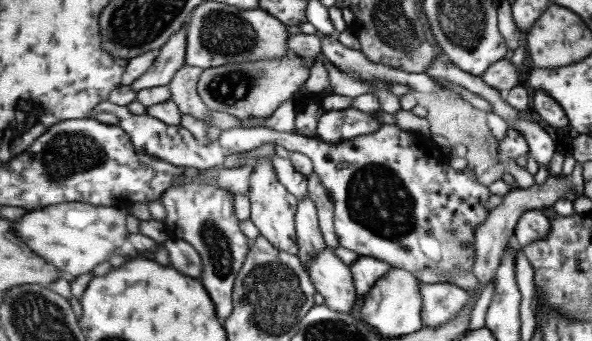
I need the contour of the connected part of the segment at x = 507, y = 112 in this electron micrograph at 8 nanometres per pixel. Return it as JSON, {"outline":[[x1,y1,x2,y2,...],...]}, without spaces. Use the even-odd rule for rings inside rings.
{"outline":[[439,56,439,58,435,58,433,60,433,64,425,70,425,74,429,76,429,78,433,78,433,80,449,80,449,82,453,82,453,84,459,84,459,86,463,86,465,90,469,90,469,92,473,92,473,94,479,94,483,100,487,100,489,104,491,104,491,110,493,110,493,114,497,114,507,126,509,126,509,130,517,130,517,132,521,132,523,134,523,138,525,138,525,142,527,142,527,148,529,148,529,156,537,162,537,164,541,164,541,166,545,166,545,170,547,170,547,166,549,166,549,160,551,160,551,154,553,152,557,152,559,148,555,146,555,142,549,138,549,134,543,130,543,126,539,124,539,122,529,122,529,120,523,120,523,118,519,118,519,110,517,108,511,108,505,100,503,100,503,92,499,92,499,90,495,90,495,88,491,88,491,86,487,86,483,80,481,80,481,76,471,76,471,74,465,74,465,72,461,72,459,68,455,68,455,66,451,66,449,62,445,62,445,58,443,56]]}

